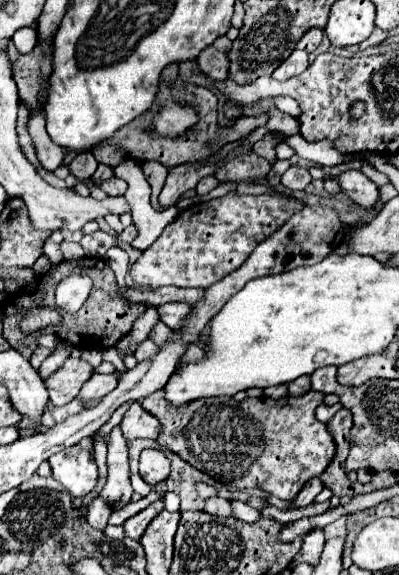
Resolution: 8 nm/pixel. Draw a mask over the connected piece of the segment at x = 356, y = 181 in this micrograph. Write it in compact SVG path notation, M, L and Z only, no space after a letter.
M347 170L343 174L339 174L339 184L343 188L343 192L357 202L363 208L373 208L379 200L379 188L361 172L357 170Z

